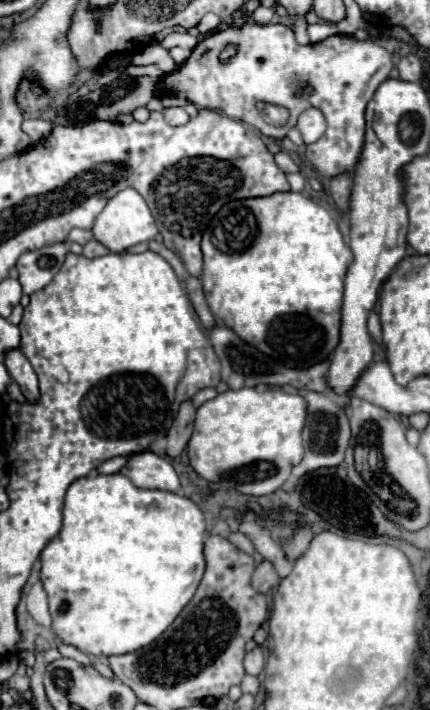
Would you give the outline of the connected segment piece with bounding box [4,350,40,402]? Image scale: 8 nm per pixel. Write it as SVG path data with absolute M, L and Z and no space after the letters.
M10 350L8 354L4 354L4 364L6 364L12 380L20 386L26 400L38 402L38 398L40 398L38 376L36 376L32 364L28 362L28 358L20 350Z

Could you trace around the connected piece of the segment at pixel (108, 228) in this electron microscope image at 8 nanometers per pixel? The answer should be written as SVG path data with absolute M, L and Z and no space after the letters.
M126 188L126 190L118 192L114 198L110 198L106 208L96 216L92 234L94 234L94 240L104 244L110 252L122 254L122 252L126 252L128 248L132 248L132 246L136 246L140 242L154 240L158 230L156 230L154 218L150 214L144 198L140 198L140 194L136 194L136 190Z

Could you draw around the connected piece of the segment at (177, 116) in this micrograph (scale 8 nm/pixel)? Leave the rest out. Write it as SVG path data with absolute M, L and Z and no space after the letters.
M166 108L164 118L166 118L166 122L170 126L182 126L182 124L186 124L190 120L190 116L186 114L184 108Z

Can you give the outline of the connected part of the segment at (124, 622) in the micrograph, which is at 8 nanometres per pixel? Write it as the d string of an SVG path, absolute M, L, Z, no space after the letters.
M92 474L92 476L76 480L66 492L62 528L46 544L46 548L40 554L42 584L44 584L44 590L48 594L52 626L54 626L58 638L64 644L76 646L84 654L98 656L98 658L108 658L108 656L114 656L114 654L136 652L136 650L152 644L176 620L176 616L182 612L182 608L192 600L194 592L198 590L198 584L200 584L200 580L204 576L204 568L206 568L206 562L204 562L204 538L206 538L204 514L200 512L200 508L192 500L188 500L184 496L178 496L174 492L164 492L164 490L142 490L142 488L136 488L124 474L110 474L110 476Z

